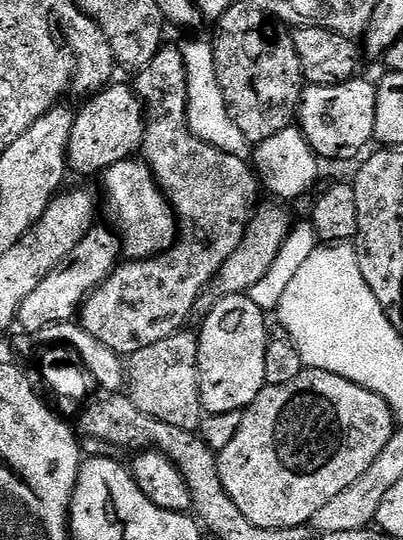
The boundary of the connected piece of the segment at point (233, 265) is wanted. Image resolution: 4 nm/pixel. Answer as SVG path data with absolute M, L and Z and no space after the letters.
M261 205L257 209L252 223L248 225L242 236L242 244L238 244L238 248L234 248L234 256L230 256L230 260L226 260L226 264L222 264L222 268L218 268L218 272L212 277L212 283L200 293L192 309L191 321L193 323L203 323L206 315L220 299L225 298L228 294L248 294L254 288L254 284L258 284L258 280L262 280L262 276L266 276L266 272L270 270L270 264L274 262L274 256L280 251L286 236L294 225L294 219L280 207L283 205L272 205L276 206Z

